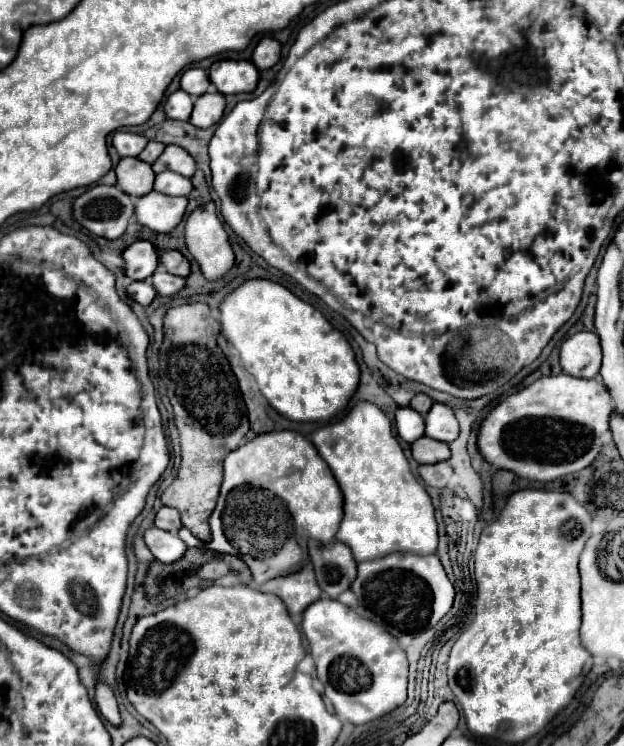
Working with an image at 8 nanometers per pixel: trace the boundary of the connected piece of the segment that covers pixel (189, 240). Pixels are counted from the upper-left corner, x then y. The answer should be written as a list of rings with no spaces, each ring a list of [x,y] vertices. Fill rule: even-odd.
[[[215,203],[197,207],[189,215],[185,225],[185,243],[209,281],[221,279],[235,263],[235,253],[229,235],[217,217]]]

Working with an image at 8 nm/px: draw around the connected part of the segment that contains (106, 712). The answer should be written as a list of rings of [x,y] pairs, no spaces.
[[[103,681],[95,685],[95,703],[97,703],[97,707],[99,707],[99,711],[101,711],[101,715],[105,719],[109,719],[113,725],[119,725],[121,723],[115,695],[113,695],[111,687],[107,683],[103,683]]]

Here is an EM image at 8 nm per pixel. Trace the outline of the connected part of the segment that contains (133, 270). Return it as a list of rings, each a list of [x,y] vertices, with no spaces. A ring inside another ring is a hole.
[[[135,241],[123,251],[123,259],[127,263],[125,273],[133,281],[151,277],[159,265],[159,255],[151,241]]]

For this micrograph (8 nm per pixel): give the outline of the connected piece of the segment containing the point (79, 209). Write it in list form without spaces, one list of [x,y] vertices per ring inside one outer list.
[[[97,185],[75,199],[73,215],[93,235],[117,239],[135,215],[135,201],[117,185]]]

